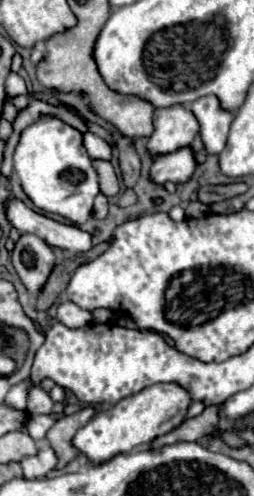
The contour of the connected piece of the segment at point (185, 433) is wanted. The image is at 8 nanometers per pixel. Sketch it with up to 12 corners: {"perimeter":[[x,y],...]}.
{"perimeter":[[206,407],[198,417],[186,419],[176,431],[156,439],[152,447],[178,441],[200,441],[200,439],[216,419],[216,407]]}

